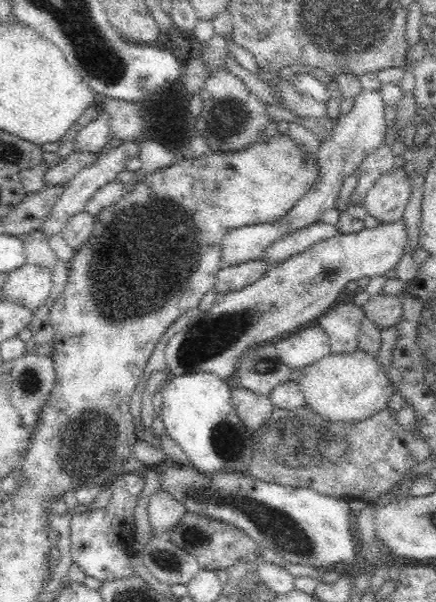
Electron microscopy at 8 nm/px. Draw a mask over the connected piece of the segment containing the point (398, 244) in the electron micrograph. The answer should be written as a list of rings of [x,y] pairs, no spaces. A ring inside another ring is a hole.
[[[403,221],[392,222],[389,224],[381,223],[377,228],[366,228],[359,232],[359,234],[342,234],[338,233],[337,236],[329,238],[315,246],[311,246],[311,249],[305,250],[301,254],[289,258],[289,260],[278,264],[277,266],[271,267],[257,282],[242,288],[241,290],[236,290],[234,293],[227,293],[223,295],[218,301],[216,301],[212,307],[206,313],[200,313],[195,319],[190,322],[190,325],[180,330],[172,336],[165,348],[165,370],[170,377],[176,377],[182,374],[193,374],[198,372],[213,373],[215,376],[222,378],[222,380],[231,380],[227,376],[236,376],[238,364],[240,358],[246,353],[247,349],[253,349],[255,347],[260,347],[266,344],[274,344],[281,339],[284,339],[287,336],[291,336],[307,326],[312,326],[316,324],[318,318],[323,316],[328,310],[331,310],[337,304],[337,297],[345,290],[345,286],[349,282],[355,282],[355,280],[361,280],[361,278],[366,278],[366,276],[380,276],[387,274],[392,268],[396,268],[398,261],[404,256],[404,251],[408,247],[408,235],[407,230],[405,229],[405,224]]]

